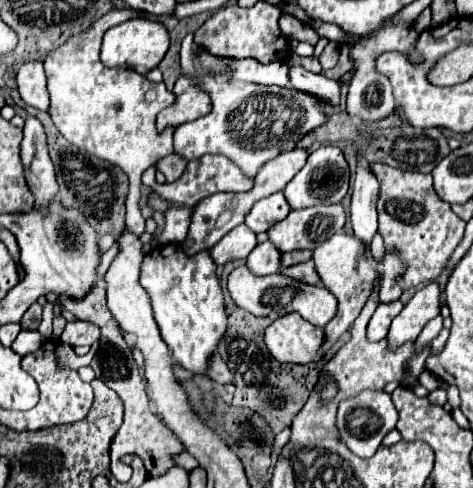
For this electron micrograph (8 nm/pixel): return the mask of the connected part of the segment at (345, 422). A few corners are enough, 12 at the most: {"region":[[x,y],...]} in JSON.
{"region":[[362,391],[338,405],[340,439],[372,457],[396,427],[384,391]]}

